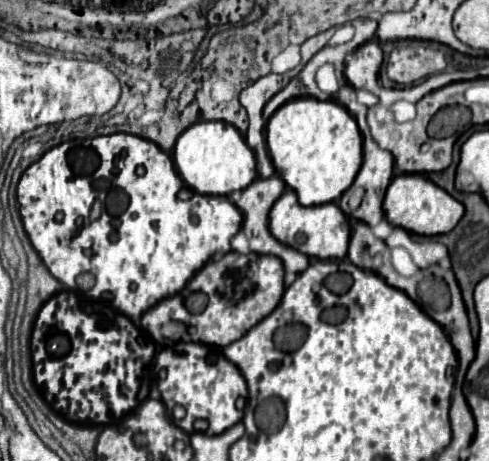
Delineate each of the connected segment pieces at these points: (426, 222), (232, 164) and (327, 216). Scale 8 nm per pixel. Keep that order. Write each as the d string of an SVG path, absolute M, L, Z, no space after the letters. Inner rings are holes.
M406 173L406 175L394 177L394 181L390 183L384 199L384 211L386 211L386 219L392 225L398 225L410 233L440 235L454 229L454 225L462 219L464 205L444 189L434 185L428 177L418 173Z
M198 121L188 127L176 141L174 163L180 177L198 193L230 195L232 191L246 189L256 177L256 157L246 145L240 131L224 121Z
M286 189L274 203L270 211L270 231L278 241L306 253L312 259L342 259L346 257L350 241L350 223L336 203L304 207L298 203L298 197L292 189Z

